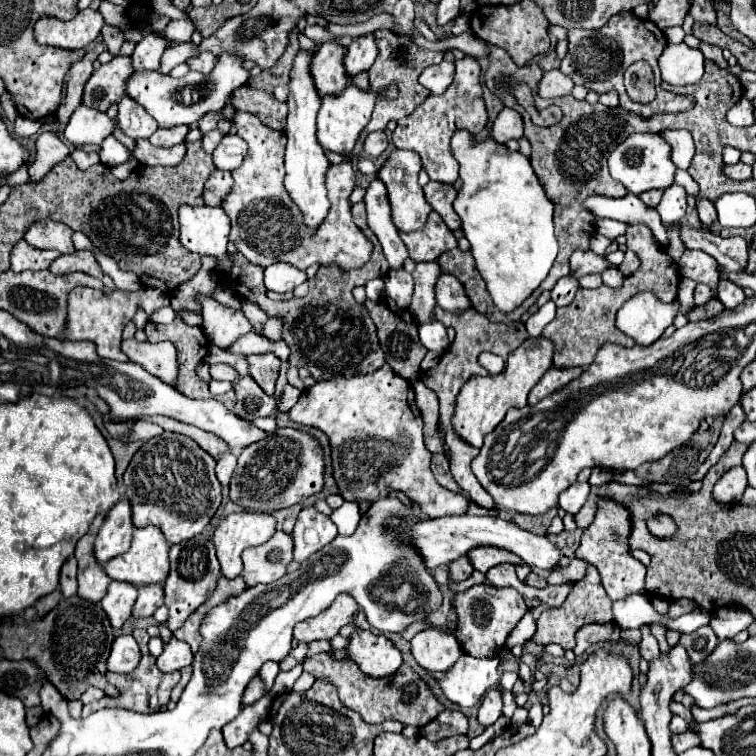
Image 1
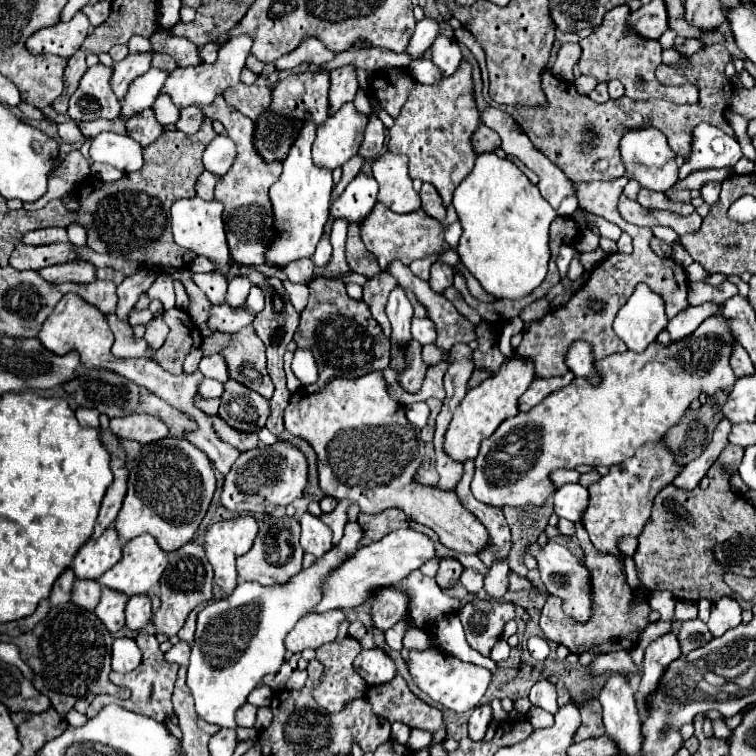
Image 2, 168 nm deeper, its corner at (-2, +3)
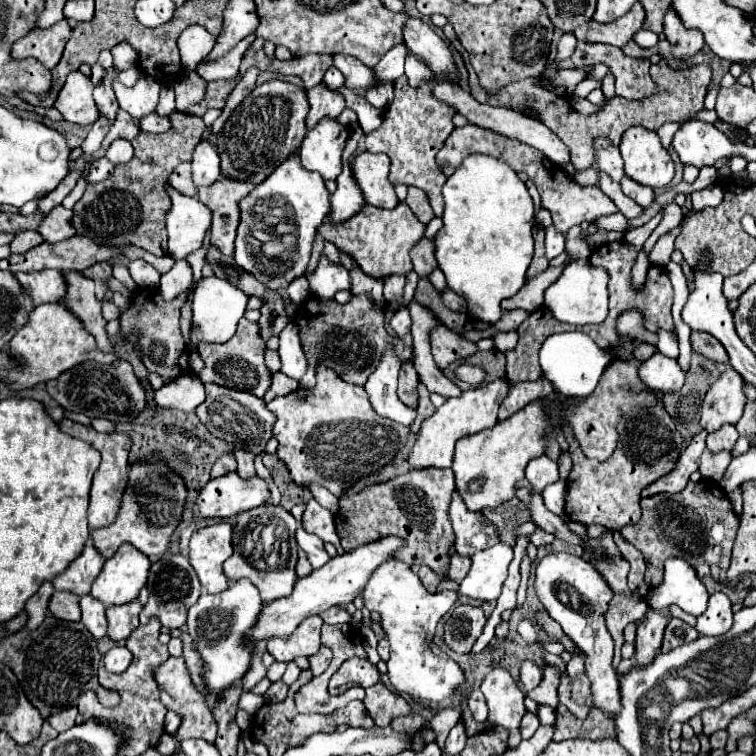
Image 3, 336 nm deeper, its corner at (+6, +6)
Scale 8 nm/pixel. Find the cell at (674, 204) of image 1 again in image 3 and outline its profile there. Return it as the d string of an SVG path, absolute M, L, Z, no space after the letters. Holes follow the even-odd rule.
M700 120L684 122L674 134L672 146L682 164L692 164L696 168L714 166L720 158L732 158L740 150L740 144L734 144L714 124Z

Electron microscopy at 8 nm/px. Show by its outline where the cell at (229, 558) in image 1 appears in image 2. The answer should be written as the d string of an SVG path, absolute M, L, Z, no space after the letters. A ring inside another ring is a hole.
M252 515L220 521L208 529L204 537L206 557L214 567L214 583L226 595L230 595L238 585L236 557L244 555L252 547L256 537L258 523Z

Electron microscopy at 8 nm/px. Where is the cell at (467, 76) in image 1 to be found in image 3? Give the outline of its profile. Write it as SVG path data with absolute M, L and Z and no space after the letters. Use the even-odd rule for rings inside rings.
M406 76L398 78L394 82L394 100L384 108L382 124L366 134L366 152L384 152L390 158L390 176L388 180L404 186L416 186L426 192L430 198L430 206L436 216L442 216L444 212L444 200L442 200L442 186L446 182L446 176L436 164L436 152L444 146L444 140L454 130L452 116L456 114L454 108L450 108L444 102L438 102L426 84L420 88L412 88L406 82Z

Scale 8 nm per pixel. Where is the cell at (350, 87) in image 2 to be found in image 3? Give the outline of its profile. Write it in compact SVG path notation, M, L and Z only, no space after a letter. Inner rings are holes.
M318 84L318 86L308 90L308 104L310 104L310 112L306 116L308 130L312 130L326 116L336 118L346 108L344 98L338 92L328 90L322 84Z

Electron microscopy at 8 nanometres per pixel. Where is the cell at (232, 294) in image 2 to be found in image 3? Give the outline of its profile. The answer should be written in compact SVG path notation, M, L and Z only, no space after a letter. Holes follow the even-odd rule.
M210 276L202 278L192 296L192 326L190 326L190 344L198 346L200 342L214 344L214 342L226 342L234 336L238 320L244 316L248 306L249 297L227 279Z

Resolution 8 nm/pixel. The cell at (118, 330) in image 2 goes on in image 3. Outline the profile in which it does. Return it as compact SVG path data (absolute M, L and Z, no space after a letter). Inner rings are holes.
M66 272L66 296L64 304L74 316L84 324L84 328L96 338L96 344L102 352L112 352L114 342L106 336L106 320L100 314L100 302L94 296L94 282L84 278L80 272Z

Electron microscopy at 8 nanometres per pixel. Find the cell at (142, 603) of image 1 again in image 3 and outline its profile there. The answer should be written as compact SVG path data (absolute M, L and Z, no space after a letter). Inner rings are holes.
M132 600L130 604L122 606L110 606L106 608L106 620L108 620L108 638L114 642L122 642L130 636L130 632L140 624L138 614L142 610L142 604L138 600Z

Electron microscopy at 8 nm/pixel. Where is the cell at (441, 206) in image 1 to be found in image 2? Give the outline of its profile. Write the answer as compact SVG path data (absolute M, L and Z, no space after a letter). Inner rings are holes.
M424 183L422 189L420 189L420 197L422 197L422 209L424 209L430 217L434 217L434 219L438 219L438 221L444 221L446 209L442 207L442 199L440 199L438 191L434 191L434 185Z

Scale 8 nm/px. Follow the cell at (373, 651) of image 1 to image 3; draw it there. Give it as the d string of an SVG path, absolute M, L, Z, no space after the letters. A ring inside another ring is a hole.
M350 658L346 660L340 670L330 678L330 686L328 692L332 696L340 694L344 688L348 686L362 686L362 688L370 688L376 682L380 682L380 674L376 670L376 666L372 666L368 660L360 660L360 658Z

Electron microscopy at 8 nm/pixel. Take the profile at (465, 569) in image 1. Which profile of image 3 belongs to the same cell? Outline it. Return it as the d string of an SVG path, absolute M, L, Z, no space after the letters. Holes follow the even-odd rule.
M412 566L412 570L414 570L414 574L422 580L424 588L426 588L428 592L436 592L438 582L440 582L440 576L438 576L436 572L432 572L428 566Z

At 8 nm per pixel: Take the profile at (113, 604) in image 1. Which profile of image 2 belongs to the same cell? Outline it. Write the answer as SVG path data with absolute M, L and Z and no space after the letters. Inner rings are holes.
M102 587L102 599L94 613L102 619L102 623L116 633L124 627L124 609L128 603L128 595L118 595L118 591L108 591L108 587Z

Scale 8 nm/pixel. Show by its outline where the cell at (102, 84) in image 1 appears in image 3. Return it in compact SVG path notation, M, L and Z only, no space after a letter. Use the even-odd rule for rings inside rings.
M72 72L62 86L54 108L62 114L66 122L78 126L94 124L98 120L98 108L94 104L92 90L94 84L90 78L86 78L82 72Z

